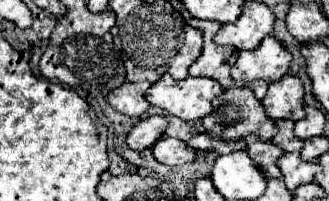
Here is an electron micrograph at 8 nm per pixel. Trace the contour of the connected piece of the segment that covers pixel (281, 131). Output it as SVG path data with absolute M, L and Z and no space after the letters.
M282 119L282 121L276 121L276 125L278 125L278 133L272 137L274 145L282 147L284 151L300 151L302 141L298 141L298 137L294 137L294 121Z

